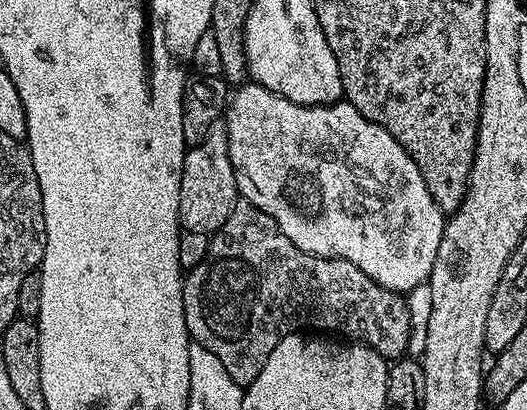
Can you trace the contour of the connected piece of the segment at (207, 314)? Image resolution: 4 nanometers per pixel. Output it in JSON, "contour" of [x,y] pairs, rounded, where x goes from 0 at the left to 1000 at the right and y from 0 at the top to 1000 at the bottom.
{"contour":[[[467,488],[455,490],[435,537],[398,573],[391,632],[353,661],[347,749],[357,817],[397,849],[397,859],[427,888],[427,907],[435,907],[450,939],[463,946],[488,927],[488,907],[503,898],[510,859],[526,849],[522,824],[529,824],[537,805],[552,805],[552,795],[583,795],[590,810],[626,810],[685,834],[736,878],[767,871],[778,839],[778,766],[767,720],[723,702],[662,634],[596,629],[586,615],[571,615],[548,576],[531,566],[528,546],[509,522]]]}

